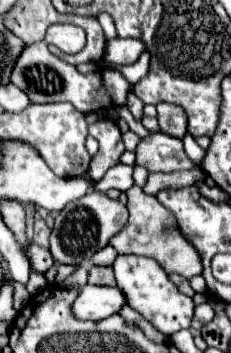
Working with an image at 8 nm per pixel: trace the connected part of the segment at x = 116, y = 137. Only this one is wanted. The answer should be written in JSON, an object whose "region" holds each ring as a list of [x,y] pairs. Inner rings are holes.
{"region":[[[106,117],[88,127],[90,135],[100,143],[98,153],[90,161],[88,175],[92,181],[100,181],[104,173],[120,163],[120,155],[124,153],[124,143],[122,143],[122,133],[116,125],[114,119]]]}

